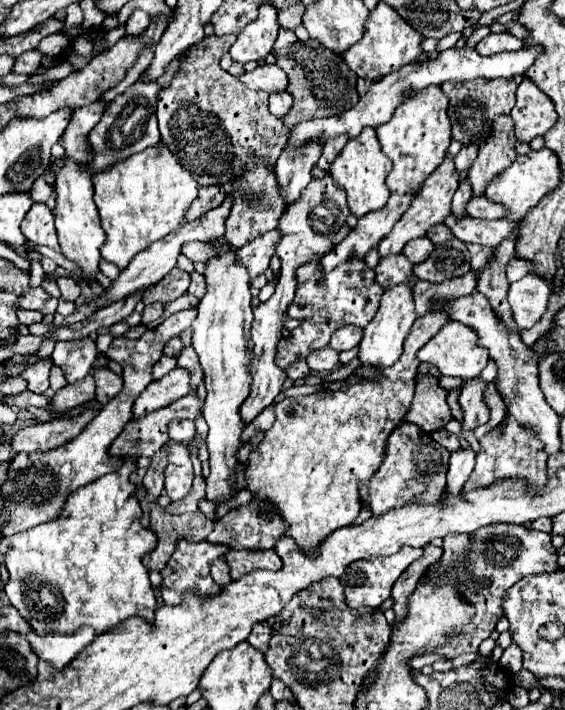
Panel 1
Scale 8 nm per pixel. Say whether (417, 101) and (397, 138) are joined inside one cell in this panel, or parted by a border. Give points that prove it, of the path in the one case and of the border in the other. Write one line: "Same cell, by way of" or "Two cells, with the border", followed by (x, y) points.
Same cell, by way of (407, 119)

